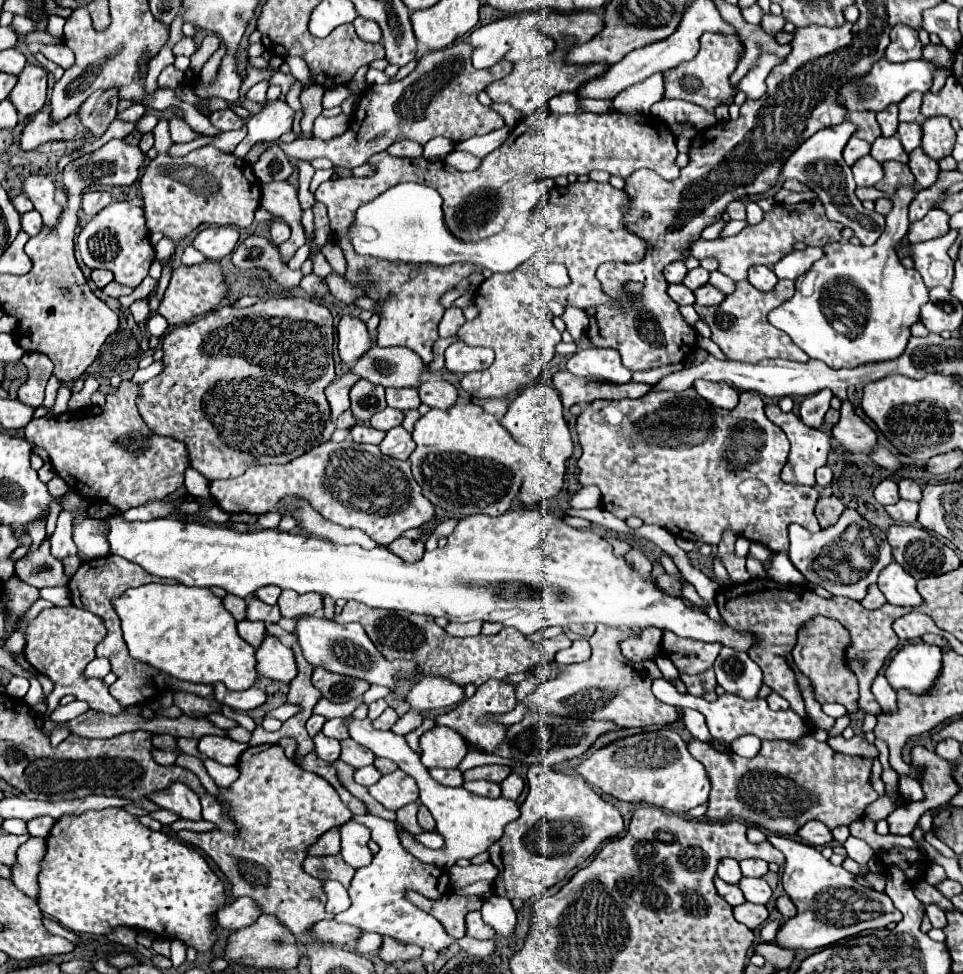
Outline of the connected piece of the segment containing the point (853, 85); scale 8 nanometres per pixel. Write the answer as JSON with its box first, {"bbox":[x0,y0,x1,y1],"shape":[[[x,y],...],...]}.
{"bbox":[837,57,937,115],"shape":[[[885,57],[875,61],[871,71],[863,77],[857,79],[849,79],[849,83],[845,83],[837,95],[837,101],[845,107],[847,115],[853,111],[873,111],[879,113],[881,109],[889,107],[891,103],[899,103],[905,95],[909,95],[911,91],[919,91],[925,93],[931,87],[933,81],[933,73],[937,71],[935,65],[931,65],[929,61],[917,59],[917,61],[905,61],[905,63],[889,63]]]}

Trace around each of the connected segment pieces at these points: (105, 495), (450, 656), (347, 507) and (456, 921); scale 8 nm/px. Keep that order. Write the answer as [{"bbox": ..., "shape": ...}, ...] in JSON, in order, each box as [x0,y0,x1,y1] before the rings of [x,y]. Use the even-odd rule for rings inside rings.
[{"bbox":[25,381,191,511],"shape":[[[121,381],[119,389],[107,395],[105,407],[85,407],[53,419],[33,419],[25,427],[25,439],[47,449],[55,473],[83,499],[105,501],[119,511],[139,507],[149,499],[165,499],[183,487],[185,469],[191,467],[189,453],[185,443],[149,431],[137,409],[139,389],[139,383]]]},{"bbox":[333,601,571,687],"shape":[[[347,601],[343,611],[333,617],[337,623],[351,623],[357,621],[365,627],[369,639],[375,643],[375,647],[387,657],[387,659],[413,659],[419,663],[419,669],[425,673],[437,673],[445,675],[457,685],[475,683],[477,687],[487,683],[489,679],[505,679],[513,673],[523,673],[543,661],[553,661],[555,653],[561,649],[571,647],[571,639],[565,637],[565,633],[543,639],[539,643],[527,641],[525,635],[521,635],[513,627],[505,627],[497,635],[477,635],[477,637],[453,637],[443,627],[435,623],[433,617],[427,615],[415,615],[407,611],[387,611],[387,609],[371,609],[365,603]]]},{"bbox":[211,439,435,545],"shape":[[[345,439],[341,443],[327,441],[285,465],[251,465],[237,479],[211,481],[211,497],[227,513],[245,511],[253,515],[263,515],[273,511],[283,497],[291,497],[291,495],[305,499],[317,513],[321,513],[323,519],[335,525],[341,525],[345,529],[361,529],[379,545],[389,545],[397,537],[401,537],[403,531],[413,527],[423,527],[425,523],[429,525],[435,519],[435,509],[429,503],[429,499],[423,497],[421,487],[413,479],[409,461],[399,461],[399,459],[381,455],[377,445],[361,445],[361,443],[353,443],[353,439]]]},{"bbox":[407,891,483,939],"shape":[[[409,891],[407,895],[417,907],[425,909],[435,919],[439,919],[441,925],[445,927],[445,931],[455,939],[461,939],[465,935],[465,915],[469,911],[481,909],[481,905],[483,905],[481,897],[461,897],[455,893],[447,893],[439,901],[417,897],[413,891]]]}]

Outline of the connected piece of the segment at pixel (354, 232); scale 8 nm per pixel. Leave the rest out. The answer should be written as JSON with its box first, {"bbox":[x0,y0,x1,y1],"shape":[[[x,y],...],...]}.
{"bbox":[349,183,535,271],"shape":[[[401,183],[381,193],[377,199],[365,203],[357,211],[357,221],[349,231],[351,243],[359,255],[371,255],[387,261],[403,263],[433,263],[451,265],[459,261],[471,261],[491,271],[515,271],[521,263],[535,255],[535,247],[521,235],[497,233],[477,243],[465,243],[453,237],[443,221],[441,195],[419,183]]]}

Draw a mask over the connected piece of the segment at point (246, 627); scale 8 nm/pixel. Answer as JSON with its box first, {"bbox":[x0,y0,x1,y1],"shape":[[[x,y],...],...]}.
{"bbox":[237,621,267,649],"shape":[[[241,621],[237,625],[237,629],[239,629],[239,635],[255,649],[261,645],[261,639],[265,639],[265,635],[267,635],[265,623],[261,623],[261,621]]]}

